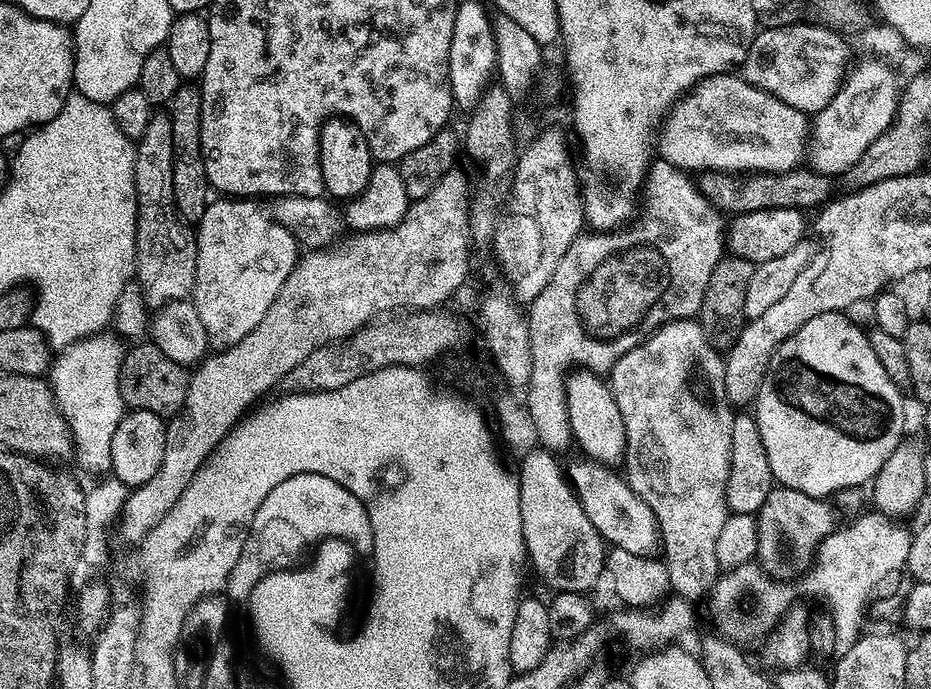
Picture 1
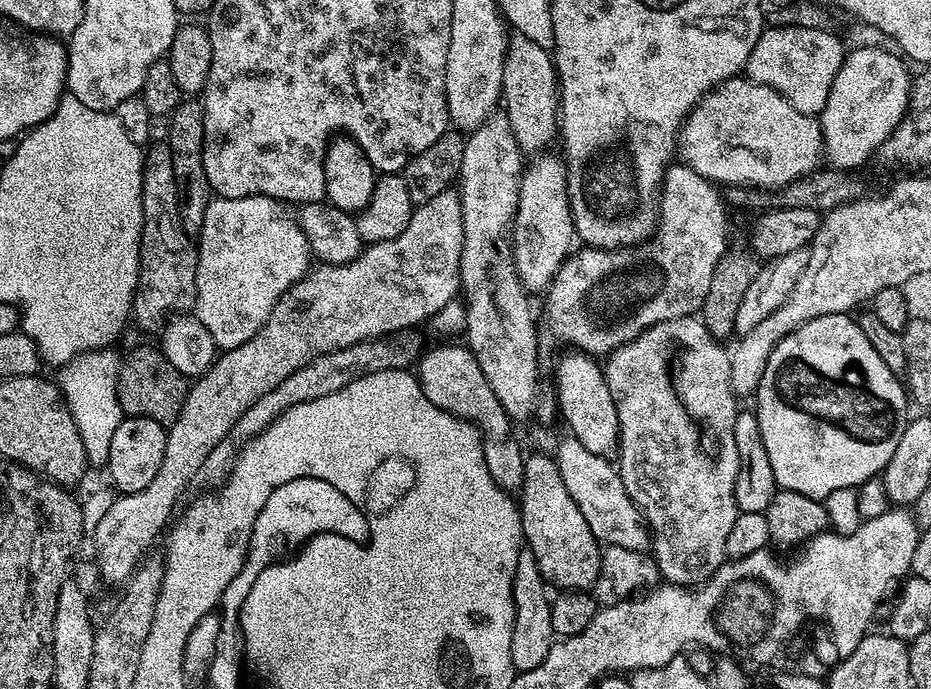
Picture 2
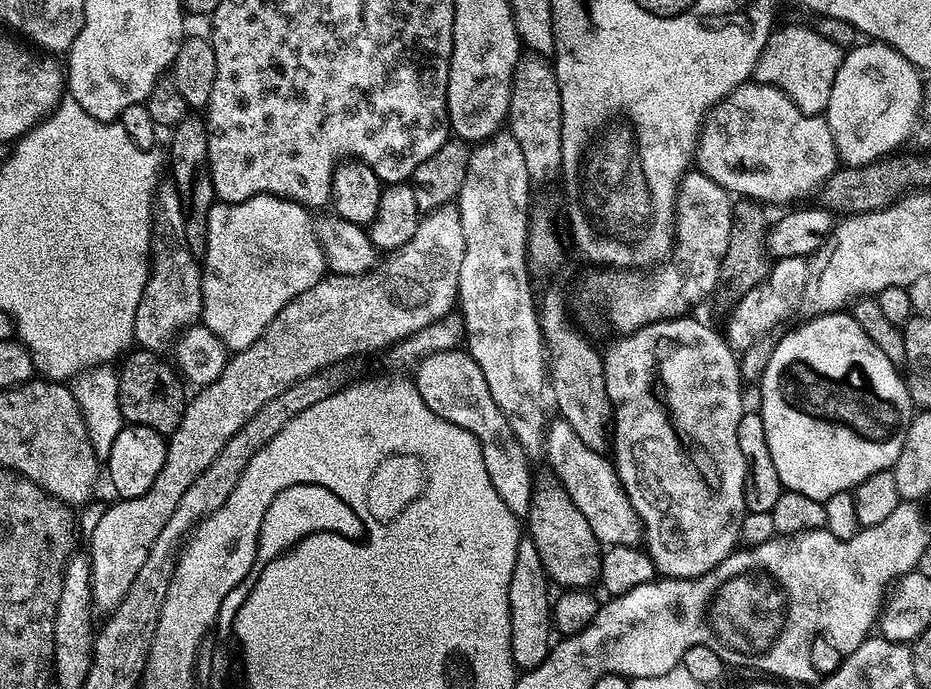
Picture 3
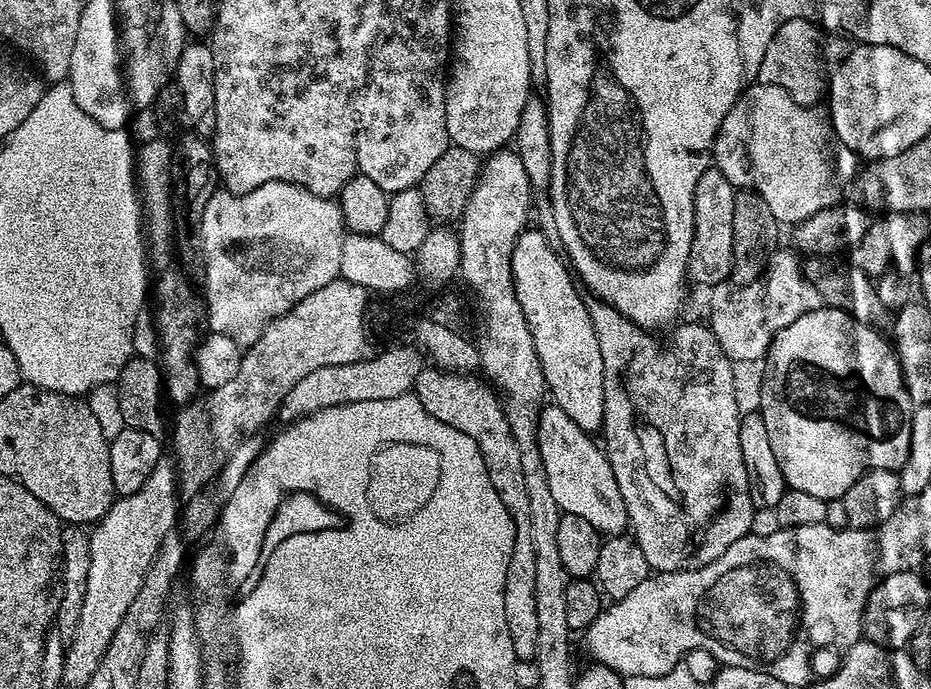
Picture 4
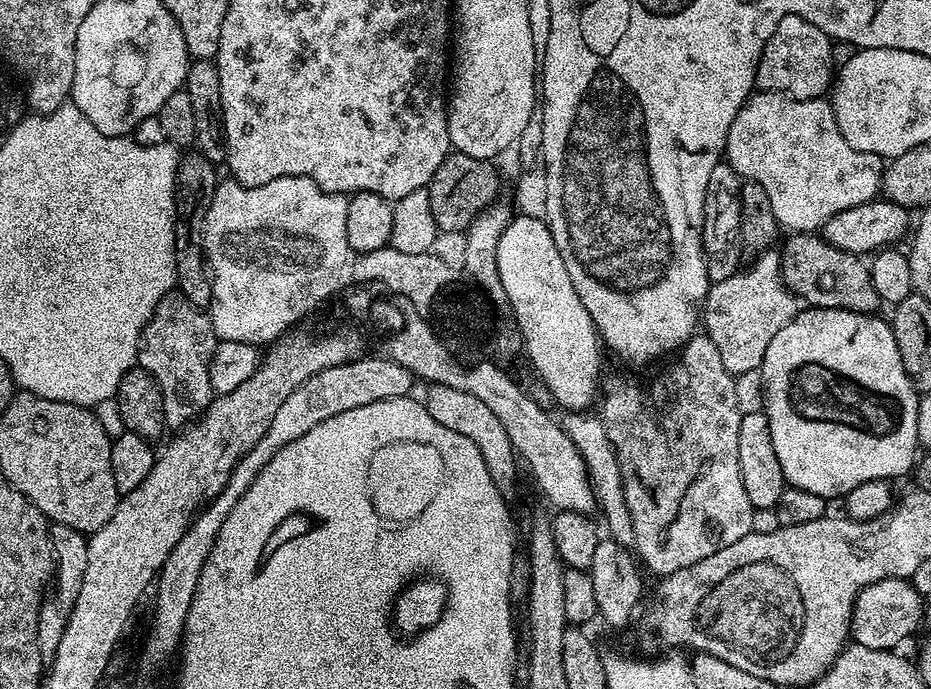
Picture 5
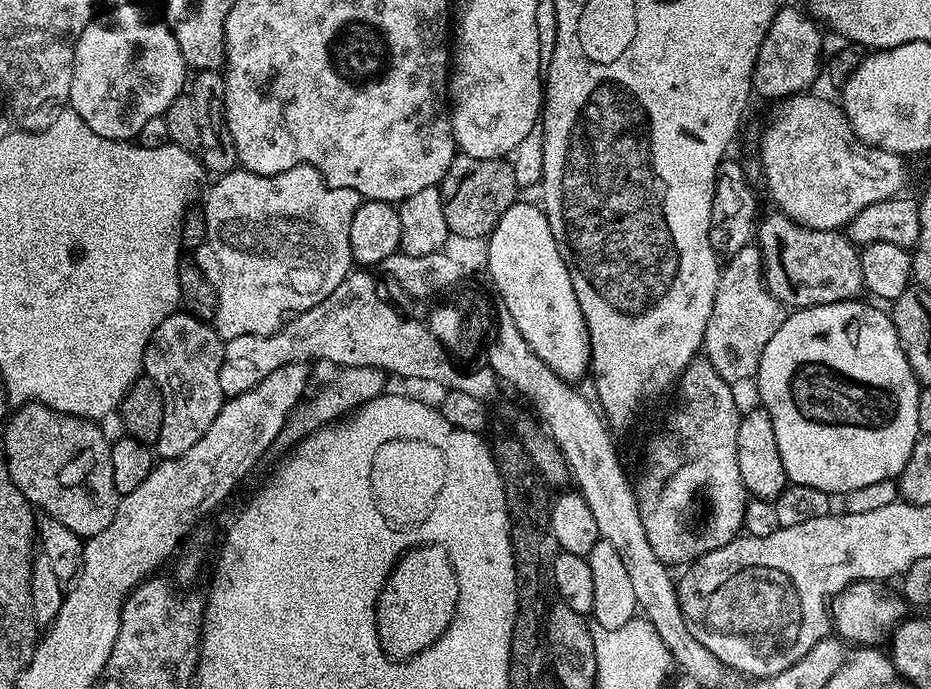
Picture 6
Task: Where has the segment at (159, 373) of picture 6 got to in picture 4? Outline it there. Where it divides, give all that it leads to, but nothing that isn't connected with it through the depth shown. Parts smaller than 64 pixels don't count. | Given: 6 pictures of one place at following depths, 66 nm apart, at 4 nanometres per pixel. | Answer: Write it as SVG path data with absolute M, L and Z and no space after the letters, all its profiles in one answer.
M175 271L155 277L145 306L134 322L132 350L135 355L156 363L164 379L167 399L171 403L173 400L176 406L183 406L192 403L201 391L196 346L202 339L200 327L203 329L206 324L206 305L201 293L192 289L195 288L193 281L183 271Z

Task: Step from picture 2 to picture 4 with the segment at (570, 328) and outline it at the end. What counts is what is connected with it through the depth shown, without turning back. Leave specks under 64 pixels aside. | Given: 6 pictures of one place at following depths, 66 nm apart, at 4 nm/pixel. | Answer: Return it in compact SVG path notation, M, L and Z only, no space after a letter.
M710 166L698 178L698 186L694 190L694 238L692 239L692 249L688 259L688 280L696 284L708 284L715 286L725 283L731 274L731 258L734 257L734 202L737 189L732 187L732 183L714 166Z

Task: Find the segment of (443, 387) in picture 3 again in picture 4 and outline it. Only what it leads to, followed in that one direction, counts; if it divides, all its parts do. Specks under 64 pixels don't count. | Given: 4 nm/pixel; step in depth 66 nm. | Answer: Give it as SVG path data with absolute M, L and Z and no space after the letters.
M424 366L415 382L414 394L426 406L426 414L434 414L438 422L446 422L446 426L454 426L454 430L462 430L462 434L474 438L478 442L478 450L482 450L482 462L486 466L486 474L490 474L490 486L498 494L502 506L506 506L506 514L518 524L530 522L530 498L526 498L526 481L522 478L522 458L518 458L518 442L510 430L510 422L504 413L501 397L483 379L462 372L446 372L435 366Z

